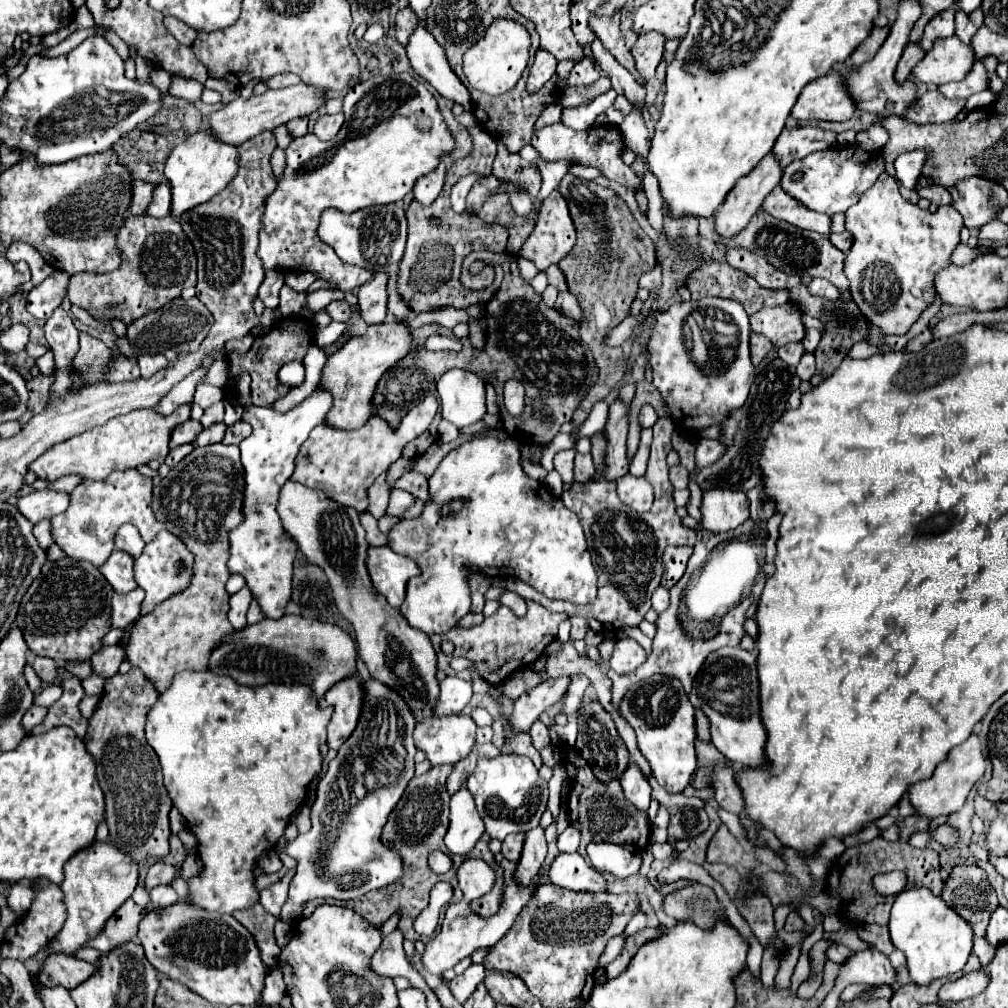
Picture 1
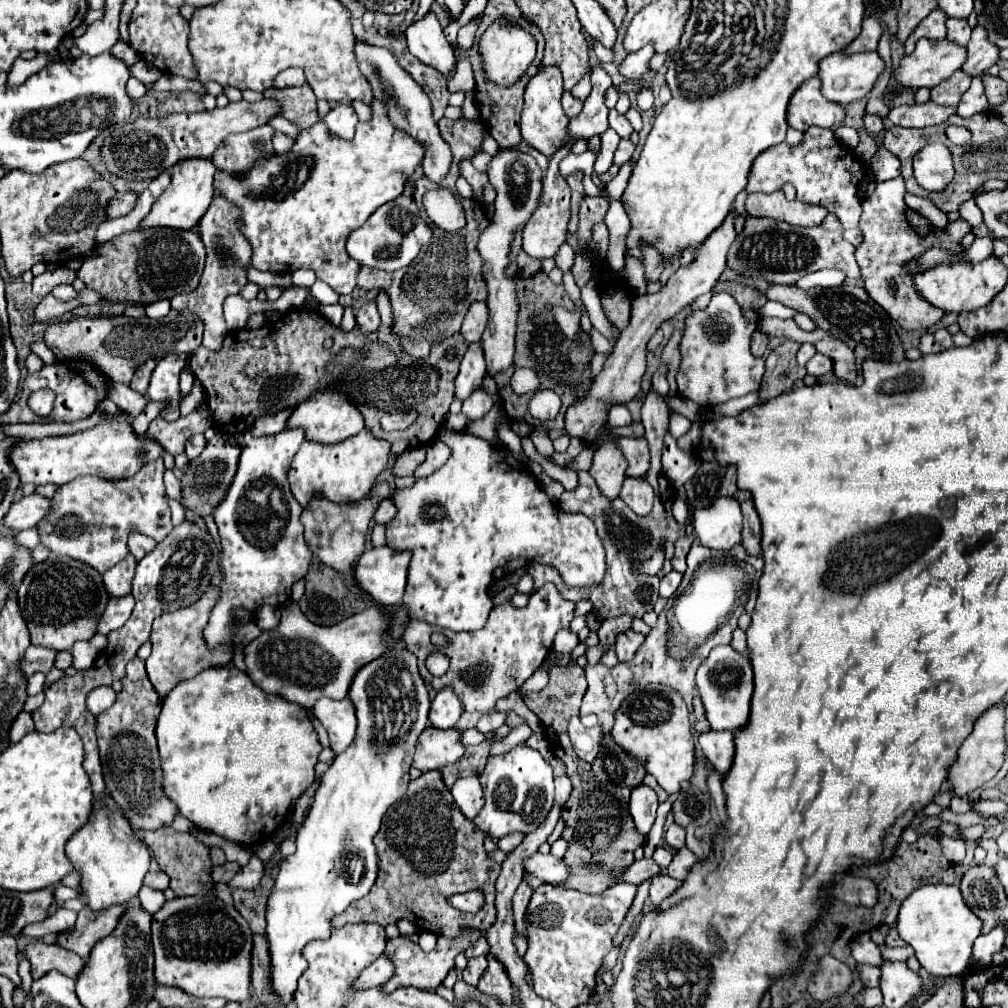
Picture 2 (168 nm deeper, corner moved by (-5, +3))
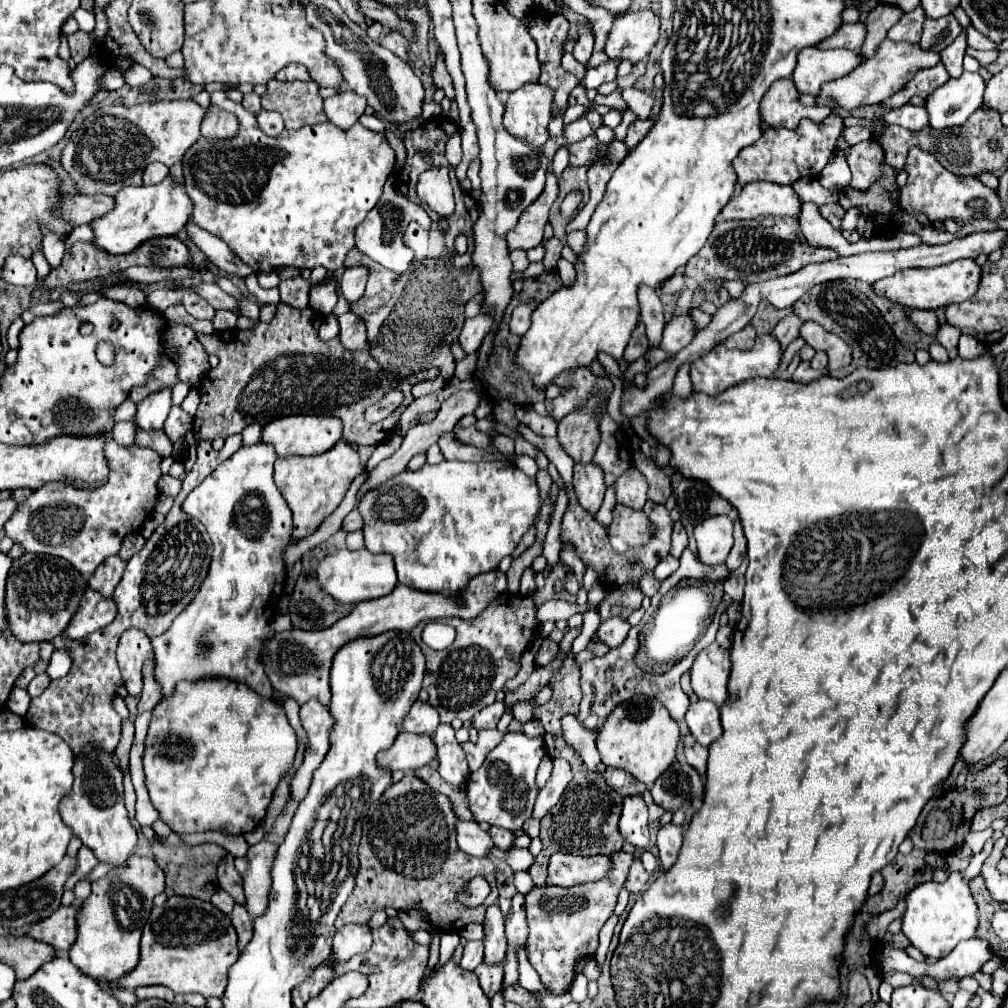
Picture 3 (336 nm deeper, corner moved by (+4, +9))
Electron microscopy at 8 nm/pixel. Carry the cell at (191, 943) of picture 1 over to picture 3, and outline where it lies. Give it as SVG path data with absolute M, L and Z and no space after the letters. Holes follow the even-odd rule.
M173 895L163 907L153 907L141 937L141 959L117 985L137 989L143 985L165 985L175 993L199 993L205 999L223 997L227 971L239 959L237 933L231 919L213 909L209 901Z

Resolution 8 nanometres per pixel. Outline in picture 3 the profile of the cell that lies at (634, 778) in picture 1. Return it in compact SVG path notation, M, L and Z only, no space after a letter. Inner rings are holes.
M625 797L623 813L619 819L619 833L635 849L647 849L649 827L647 827L647 805L643 797Z

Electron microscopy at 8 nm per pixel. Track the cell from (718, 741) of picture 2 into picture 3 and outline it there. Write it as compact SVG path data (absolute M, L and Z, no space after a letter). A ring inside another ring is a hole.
M697 699L695 703L691 703L685 721L689 725L689 731L695 735L695 739L705 747L709 747L723 733L719 721L719 707L713 701Z

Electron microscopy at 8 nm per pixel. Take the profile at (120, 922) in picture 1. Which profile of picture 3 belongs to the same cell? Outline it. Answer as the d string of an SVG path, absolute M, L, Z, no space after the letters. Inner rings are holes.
M59 907L47 919L33 923L27 935L51 945L55 951L69 951L77 937L75 915L77 915L75 907Z

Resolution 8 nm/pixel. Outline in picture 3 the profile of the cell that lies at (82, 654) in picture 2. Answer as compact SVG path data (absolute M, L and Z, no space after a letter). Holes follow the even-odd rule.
M53 651L53 657L51 657L49 667L47 667L45 673L47 673L51 679L59 679L59 677L63 677L63 675L69 671L69 665L71 665L71 661L69 661L69 653Z

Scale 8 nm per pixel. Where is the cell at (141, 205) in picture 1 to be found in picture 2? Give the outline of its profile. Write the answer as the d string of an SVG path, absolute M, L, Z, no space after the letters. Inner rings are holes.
M126 191L126 193L116 193L114 199L110 201L110 217L122 217L128 215L138 203L138 193Z

